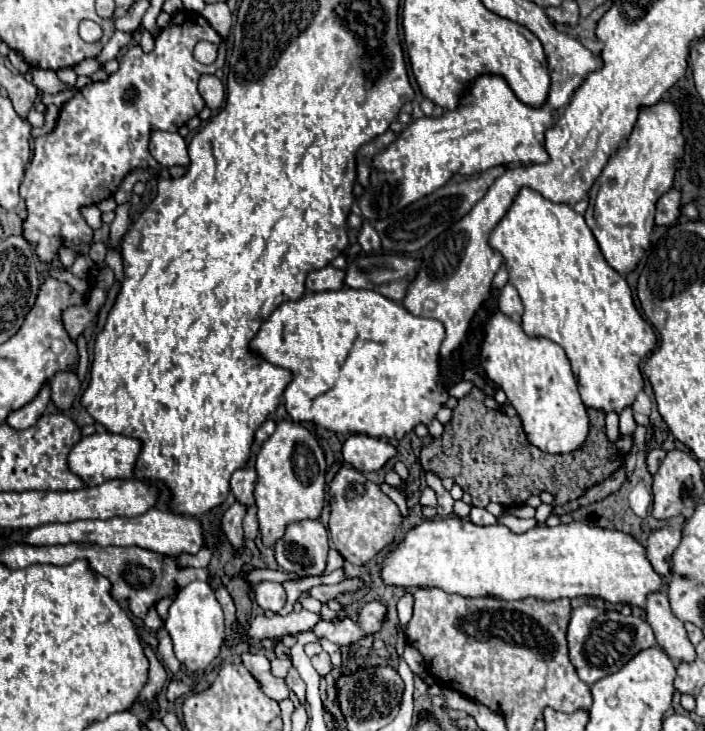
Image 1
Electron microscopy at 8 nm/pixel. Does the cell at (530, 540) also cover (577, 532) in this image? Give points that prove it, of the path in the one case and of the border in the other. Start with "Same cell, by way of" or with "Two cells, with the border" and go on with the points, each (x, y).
Same cell, by way of (531, 537)

